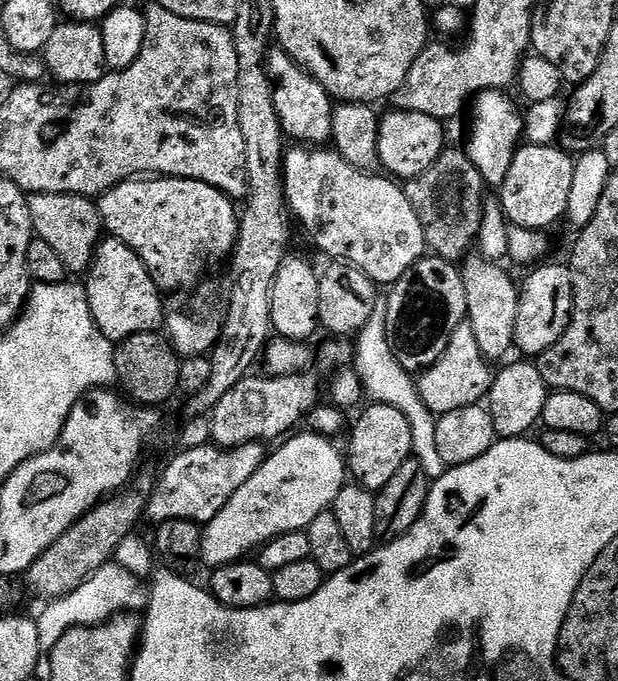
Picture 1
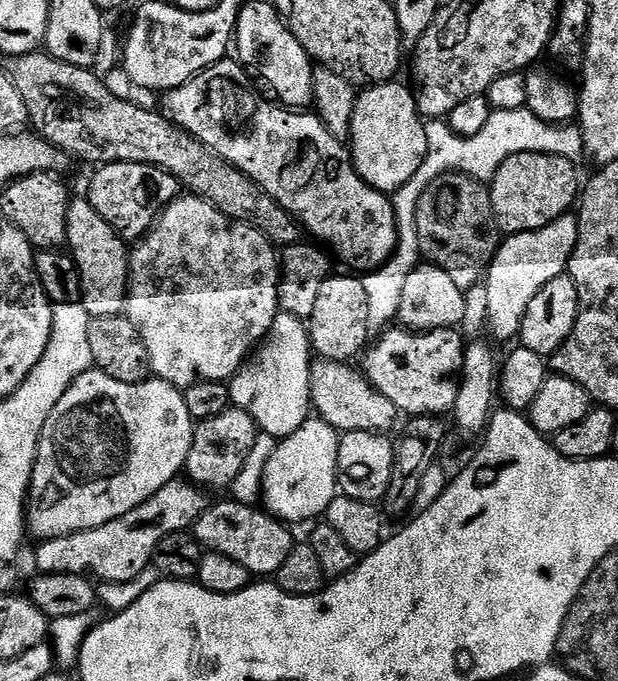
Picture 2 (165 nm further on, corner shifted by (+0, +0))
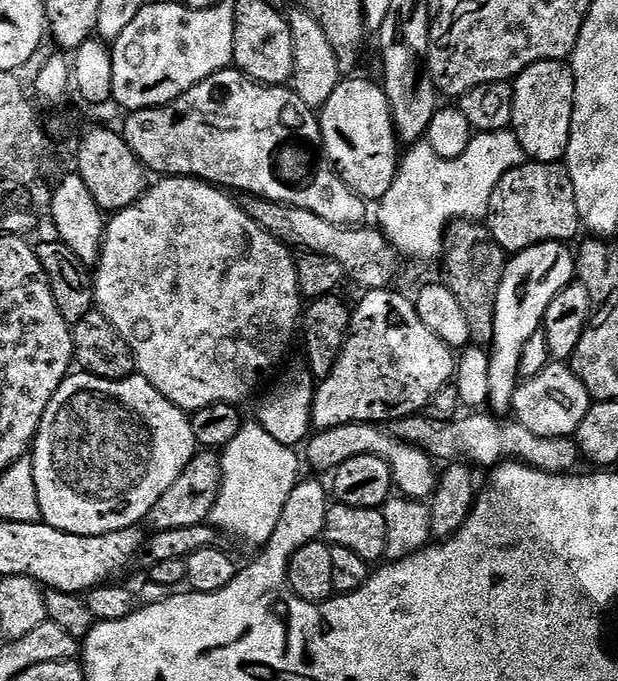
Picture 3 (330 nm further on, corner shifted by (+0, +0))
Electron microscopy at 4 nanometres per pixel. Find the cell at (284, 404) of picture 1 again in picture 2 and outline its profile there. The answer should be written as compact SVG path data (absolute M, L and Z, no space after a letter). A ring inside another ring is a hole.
M230 406L214 418L199 421L192 434L192 445L186 465L187 479L208 490L227 489L234 482L234 478L238 478L238 470L246 466L246 458L250 458L250 450L254 450L257 435L258 427L254 418L235 406Z

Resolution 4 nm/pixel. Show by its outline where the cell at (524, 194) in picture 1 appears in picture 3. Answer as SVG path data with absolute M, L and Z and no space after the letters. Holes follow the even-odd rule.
M525 162L507 172L498 182L498 186L494 186L494 194L490 194L486 227L490 230L494 242L502 246L505 254L515 254L530 246L538 246L551 240L572 242L572 239L582 232L582 225L578 214L578 202L574 202L574 182L570 182L567 167L560 162L555 164Z

